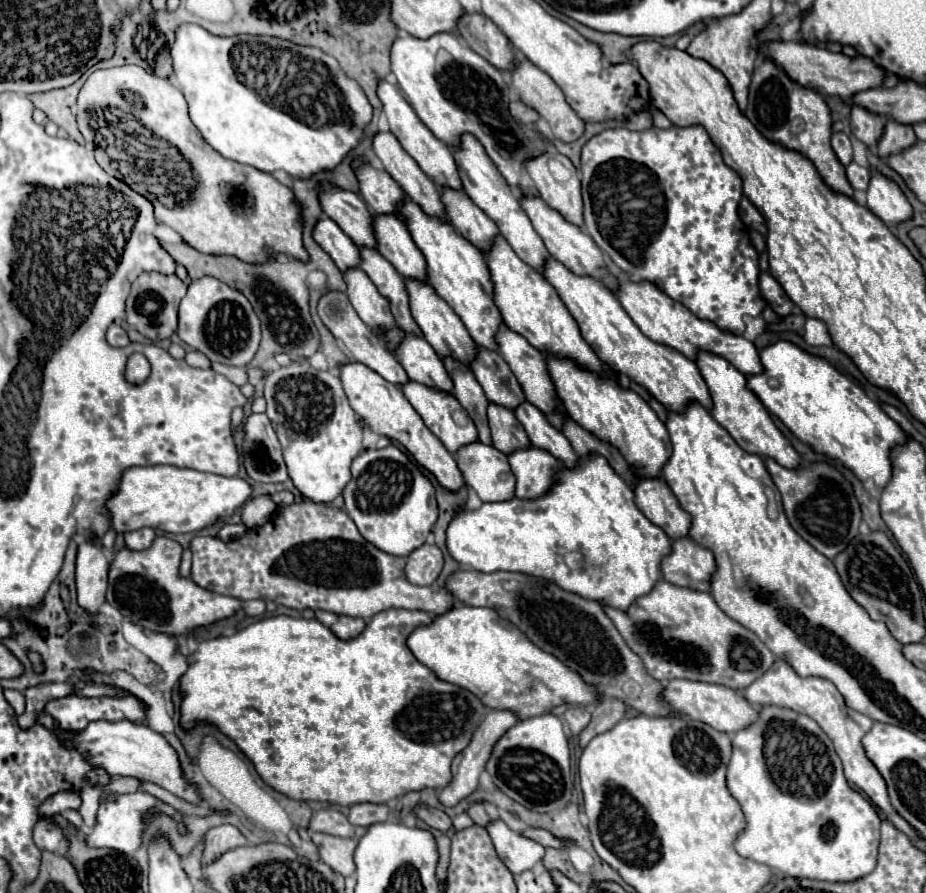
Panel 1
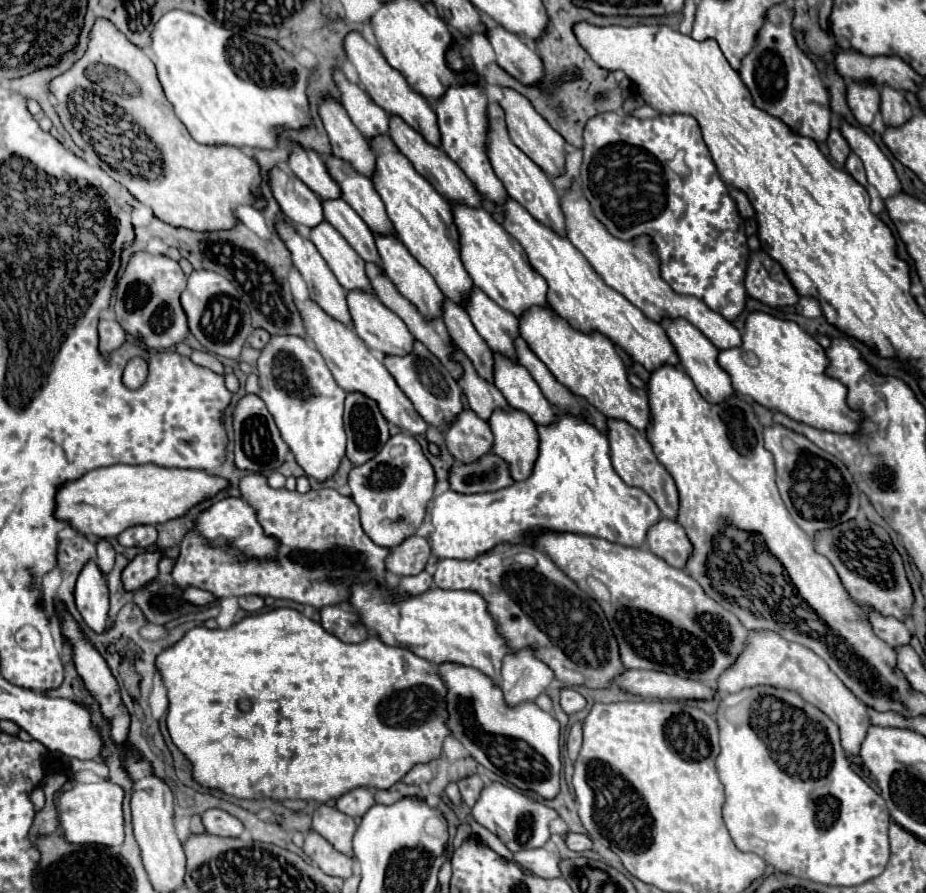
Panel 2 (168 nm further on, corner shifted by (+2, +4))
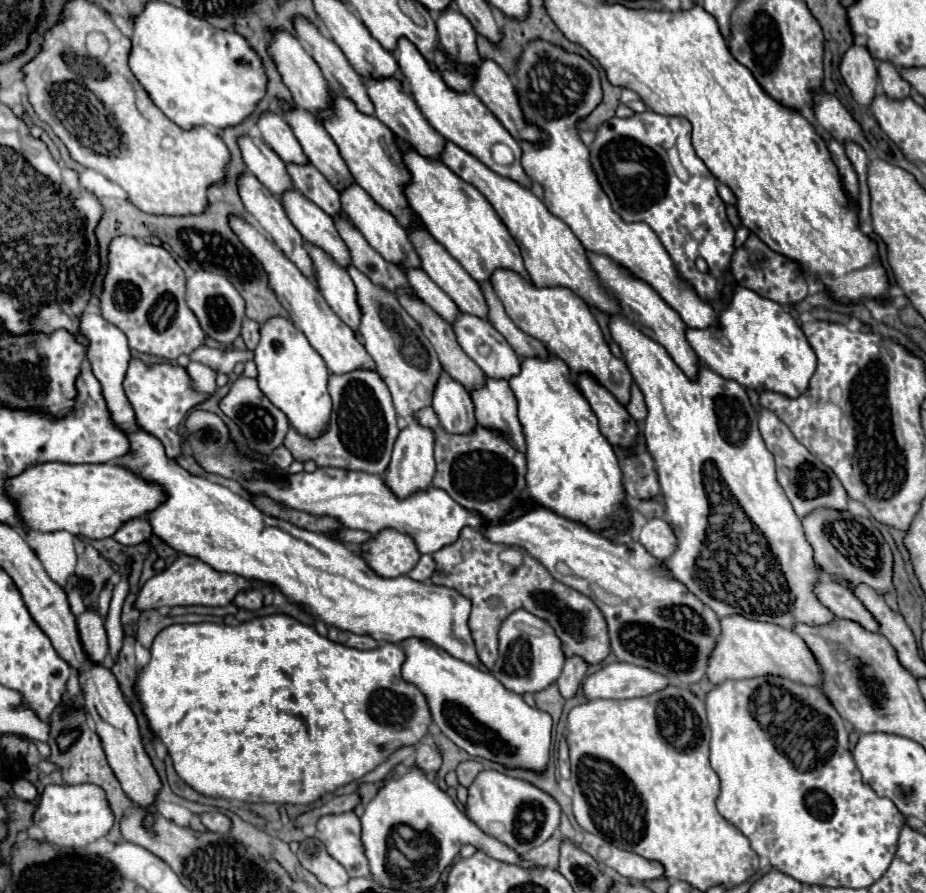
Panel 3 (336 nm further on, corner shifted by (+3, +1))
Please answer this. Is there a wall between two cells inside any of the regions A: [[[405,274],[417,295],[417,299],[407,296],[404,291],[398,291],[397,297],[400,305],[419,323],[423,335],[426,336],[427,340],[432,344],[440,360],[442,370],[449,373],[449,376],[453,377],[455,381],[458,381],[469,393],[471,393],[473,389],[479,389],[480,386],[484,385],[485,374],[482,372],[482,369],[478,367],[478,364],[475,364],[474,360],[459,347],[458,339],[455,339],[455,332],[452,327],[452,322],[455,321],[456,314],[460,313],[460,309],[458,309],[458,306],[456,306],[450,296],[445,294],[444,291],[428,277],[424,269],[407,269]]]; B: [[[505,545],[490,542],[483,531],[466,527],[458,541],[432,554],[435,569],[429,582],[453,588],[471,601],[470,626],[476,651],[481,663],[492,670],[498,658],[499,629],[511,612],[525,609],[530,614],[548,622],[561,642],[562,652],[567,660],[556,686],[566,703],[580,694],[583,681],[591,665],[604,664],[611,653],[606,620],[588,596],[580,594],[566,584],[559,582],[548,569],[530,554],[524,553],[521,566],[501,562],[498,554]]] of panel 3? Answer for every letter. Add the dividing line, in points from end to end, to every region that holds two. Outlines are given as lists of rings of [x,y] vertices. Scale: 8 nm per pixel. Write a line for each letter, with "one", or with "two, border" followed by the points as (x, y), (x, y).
A: two, border (417, 299), (421, 299), (445, 321), (451, 324)
B: two, border (567, 659), (572, 655), (577, 655), (589, 666)

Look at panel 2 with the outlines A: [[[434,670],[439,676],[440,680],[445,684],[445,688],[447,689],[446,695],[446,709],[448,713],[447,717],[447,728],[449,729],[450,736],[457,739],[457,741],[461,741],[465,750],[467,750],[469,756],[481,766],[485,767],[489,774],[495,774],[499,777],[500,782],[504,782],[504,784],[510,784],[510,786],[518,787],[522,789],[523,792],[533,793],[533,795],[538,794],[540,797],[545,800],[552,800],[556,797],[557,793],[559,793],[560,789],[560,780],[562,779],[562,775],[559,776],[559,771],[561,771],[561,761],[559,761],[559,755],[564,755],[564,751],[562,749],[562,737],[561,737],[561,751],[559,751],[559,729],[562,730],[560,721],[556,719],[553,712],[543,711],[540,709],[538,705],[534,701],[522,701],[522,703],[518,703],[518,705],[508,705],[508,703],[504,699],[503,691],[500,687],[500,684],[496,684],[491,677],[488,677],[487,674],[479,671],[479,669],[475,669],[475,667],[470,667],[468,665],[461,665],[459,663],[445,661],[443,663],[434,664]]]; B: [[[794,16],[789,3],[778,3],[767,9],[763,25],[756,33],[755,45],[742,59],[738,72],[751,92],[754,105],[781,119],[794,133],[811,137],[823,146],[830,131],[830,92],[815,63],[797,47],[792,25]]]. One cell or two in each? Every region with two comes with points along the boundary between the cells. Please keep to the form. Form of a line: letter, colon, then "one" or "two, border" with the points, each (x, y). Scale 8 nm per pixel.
A: one
B: one

